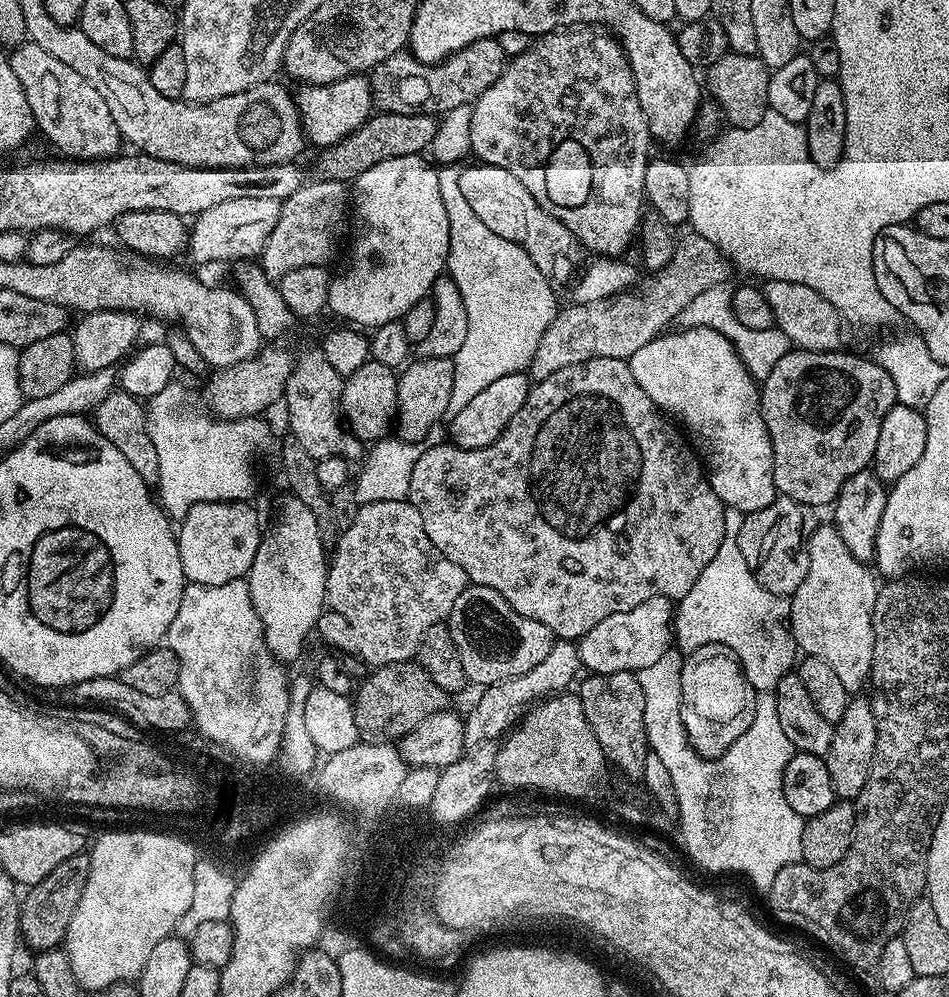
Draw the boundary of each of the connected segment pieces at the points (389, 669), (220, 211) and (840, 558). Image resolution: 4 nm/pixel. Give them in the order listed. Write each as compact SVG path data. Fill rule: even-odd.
M415 659L394 662L393 664L381 664L373 667L369 672L372 673L370 673L361 684L359 681L358 687L354 692L354 718L358 722L358 734L360 735L360 740L365 744L390 744L393 742L399 742L404 739L406 734L410 734L410 730L414 730L414 726L418 726L418 722L422 722L422 718L430 718L430 714L443 712L449 707L449 693L444 692L442 686L438 686L438 682L434 682L434 678L430 678L430 674L426 674L426 670Z
M234 198L230 202L218 202L218 206L210 206L210 210L200 213L190 224L187 251L192 252L193 262L196 264L216 264L219 260L248 262L259 257L266 246L266 238L270 238L270 230L278 226L280 206L281 201L274 198Z
M821 523L816 527L808 543L806 578L802 578L802 586L790 597L788 626L797 649L828 663L834 674L842 678L842 686L846 686L849 694L859 693L856 691L872 674L876 580L877 573L865 561L850 554L835 523Z

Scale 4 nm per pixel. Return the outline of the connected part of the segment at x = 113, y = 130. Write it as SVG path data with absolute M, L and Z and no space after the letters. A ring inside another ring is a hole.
M31 42L11 49L8 61L18 82L22 82L37 129L41 133L44 131L45 138L58 151L68 155L65 157L76 162L106 160L121 151L120 131L114 126L114 118L110 118L106 102L102 102L102 94L98 94L82 74L70 70L66 62L58 62L58 58L46 54L42 46Z

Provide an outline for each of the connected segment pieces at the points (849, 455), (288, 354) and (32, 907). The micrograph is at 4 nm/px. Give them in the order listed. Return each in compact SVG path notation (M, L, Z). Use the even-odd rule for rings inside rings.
M790 350L759 385L760 413L772 443L772 477L776 491L809 506L831 505L840 497L842 486L871 465L878 446L878 430L882 430L882 418L886 418L897 404L894 378L890 378L888 371L875 359L851 356L844 351Z
M261 347L249 360L235 364L232 368L221 368L213 371L212 377L204 384L204 404L213 417L222 420L248 420L256 418L272 403L279 401L284 395L284 386L292 367L296 365L296 356L288 348Z
M87 851L74 854L74 858L66 858L51 874L46 874L42 882L31 885L28 892L23 893L20 906L20 935L37 953L56 950L64 943L64 935L70 926L70 918L74 918L74 910L78 906L78 898L82 898L82 890L86 890L86 878L90 874L90 855Z

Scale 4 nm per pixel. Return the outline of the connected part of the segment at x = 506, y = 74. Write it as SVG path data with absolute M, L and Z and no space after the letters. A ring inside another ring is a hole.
M573 26L559 32L547 32L544 36L533 39L532 44L525 52L511 57L505 63L498 82L494 82L494 86L487 88L472 104L471 155L477 161L502 166L502 170L510 170L510 174L514 174L514 178L518 178L518 182L522 182L522 186L526 186L526 190L530 190L530 194L534 194L534 198L538 202L538 206L542 206L542 210L554 214L554 218L558 218L558 222L562 222L562 226L566 226L566 230L570 230L576 235L576 239L585 253L596 252L592 254L600 258L623 257L625 255L623 252L631 244L633 246L637 239L642 213L646 208L644 183L646 182L646 166L650 159L648 147L653 147L653 144L654 141L646 122L646 114L642 110L642 102L638 102L638 90L634 86L634 74L630 70L630 62L628 55L624 52L624 45L607 31L597 30L592 26Z

